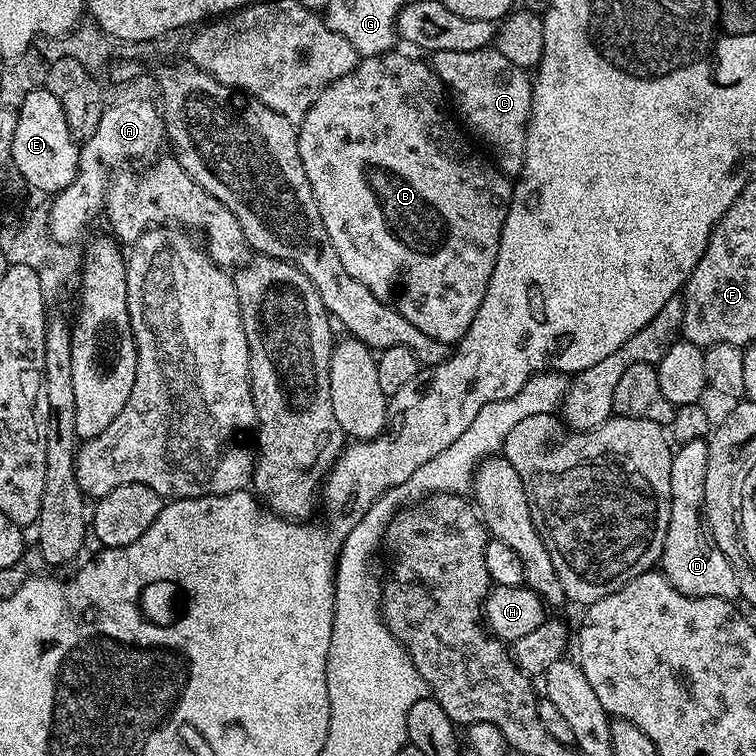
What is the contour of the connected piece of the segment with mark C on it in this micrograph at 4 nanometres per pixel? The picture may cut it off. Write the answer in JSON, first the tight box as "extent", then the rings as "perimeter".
{"extent":[430,46,532,178],"perimeter":[[[495,46],[478,50],[442,50],[433,52],[430,56],[432,69],[443,82],[447,95],[456,103],[455,115],[462,121],[463,127],[469,133],[477,136],[475,139],[481,145],[485,144],[492,153],[491,159],[497,168],[509,178],[519,177],[526,162],[526,134],[528,133],[528,119],[532,113],[532,80],[523,68],[510,62],[509,58],[501,54]]]}

